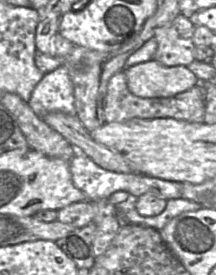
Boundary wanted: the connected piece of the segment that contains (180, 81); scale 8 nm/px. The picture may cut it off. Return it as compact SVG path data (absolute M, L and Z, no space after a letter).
M150 60L124 69L131 93L142 98L170 98L200 81L186 66L167 67Z

